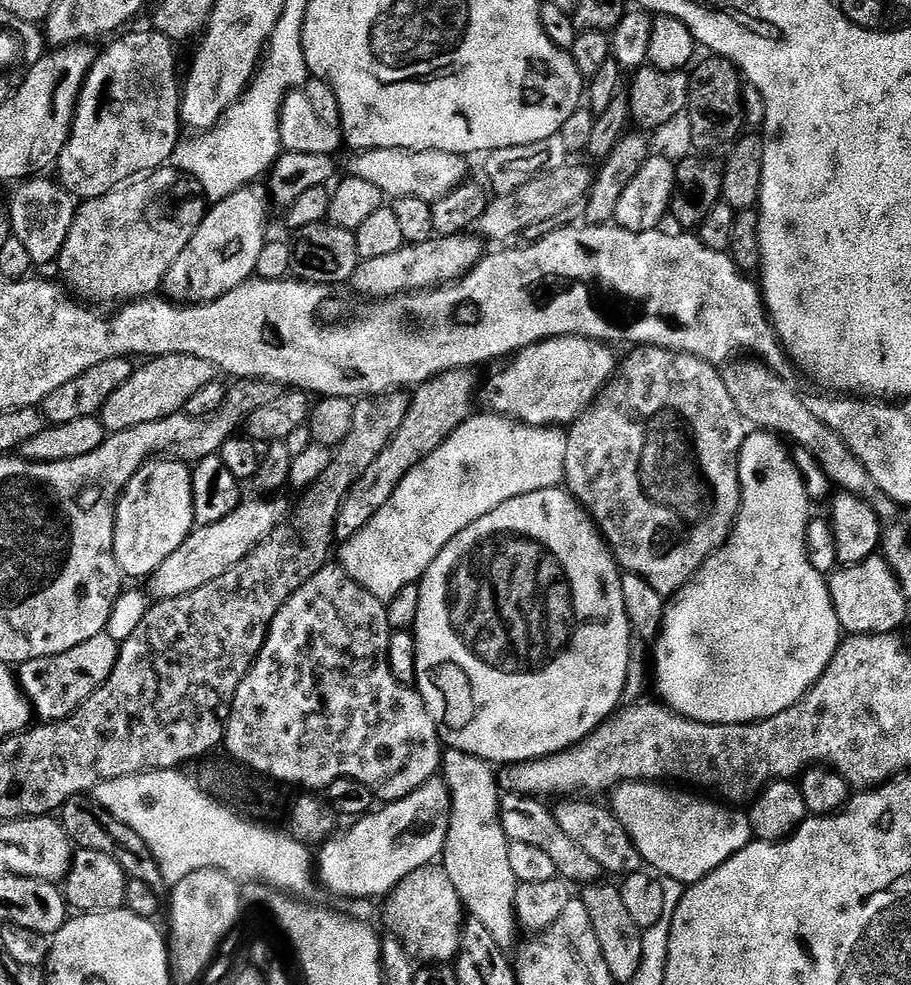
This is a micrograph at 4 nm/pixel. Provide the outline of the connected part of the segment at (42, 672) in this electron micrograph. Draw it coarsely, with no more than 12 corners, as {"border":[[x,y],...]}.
{"border":[[107,631],[19,665],[35,715],[65,720],[110,678]]}

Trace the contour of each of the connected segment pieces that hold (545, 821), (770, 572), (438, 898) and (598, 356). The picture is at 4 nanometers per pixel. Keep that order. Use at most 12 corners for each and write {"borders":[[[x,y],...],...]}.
{"borders":[[[500,798],[500,825],[511,842],[538,846],[576,886],[602,870],[558,826],[543,799]],[[749,431],[728,540],[665,607],[656,688],[703,724],[797,704],[842,643],[808,491]],[[443,866],[387,897],[387,931],[424,966],[455,961],[462,905]],[[551,336],[485,382],[493,413],[571,425],[618,367],[605,341]]]}

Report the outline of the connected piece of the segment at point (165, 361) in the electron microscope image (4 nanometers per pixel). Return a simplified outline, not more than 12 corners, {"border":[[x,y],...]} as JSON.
{"border":[[193,356],[139,365],[100,408],[105,433],[183,413],[218,376]]}

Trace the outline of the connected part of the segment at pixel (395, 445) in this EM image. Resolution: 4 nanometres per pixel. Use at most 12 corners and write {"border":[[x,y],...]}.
{"border":[[464,370],[411,393],[386,450],[340,504],[343,542],[468,419]]}

